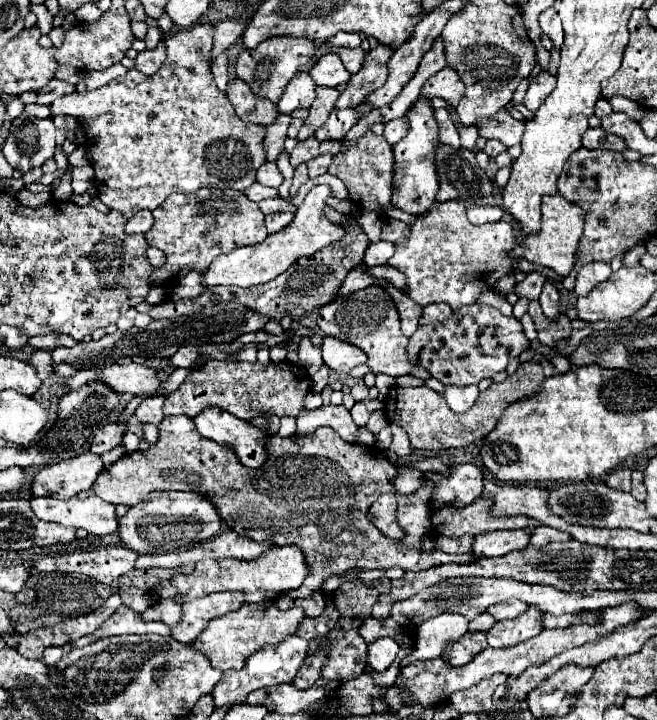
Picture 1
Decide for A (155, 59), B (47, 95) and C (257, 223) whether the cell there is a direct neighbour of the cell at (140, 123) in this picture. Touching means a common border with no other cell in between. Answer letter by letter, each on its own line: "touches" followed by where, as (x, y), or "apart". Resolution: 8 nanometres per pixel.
A: touches (160, 65)
B: touches (62, 96)
C: touches (172, 193)

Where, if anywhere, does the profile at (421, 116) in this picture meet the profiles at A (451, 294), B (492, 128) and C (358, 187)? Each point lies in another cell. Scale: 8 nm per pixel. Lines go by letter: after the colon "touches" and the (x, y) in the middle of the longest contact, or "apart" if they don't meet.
A: touches (426, 211)
B: apart
C: touches (392, 175)

